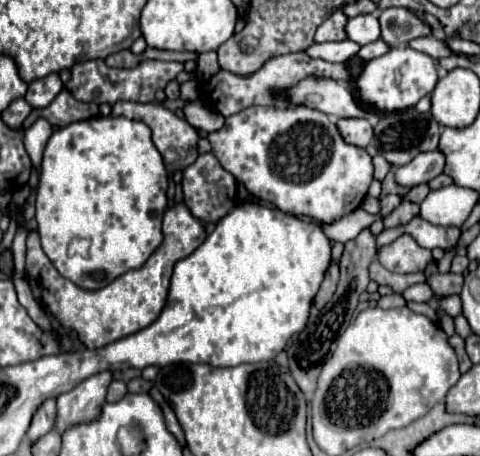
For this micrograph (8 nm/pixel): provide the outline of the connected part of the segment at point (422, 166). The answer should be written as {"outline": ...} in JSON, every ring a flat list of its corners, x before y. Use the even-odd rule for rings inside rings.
{"outline":[[422,152,418,154,410,164,398,166,394,170,394,180,400,186,412,188,424,182,430,182,438,174,442,174,444,168,444,156,440,152]]}

